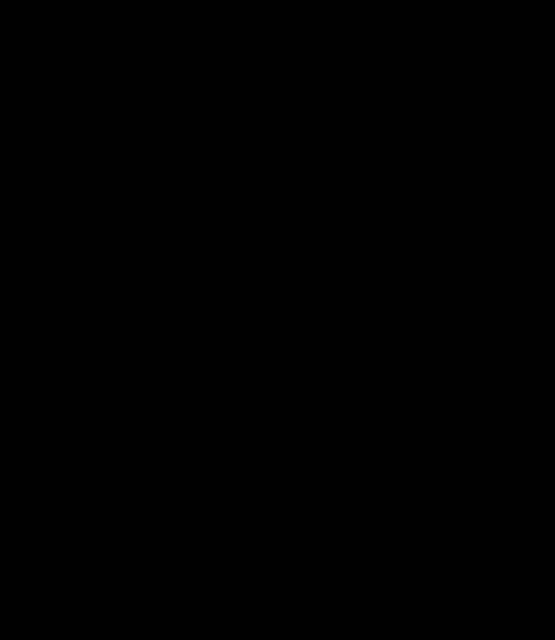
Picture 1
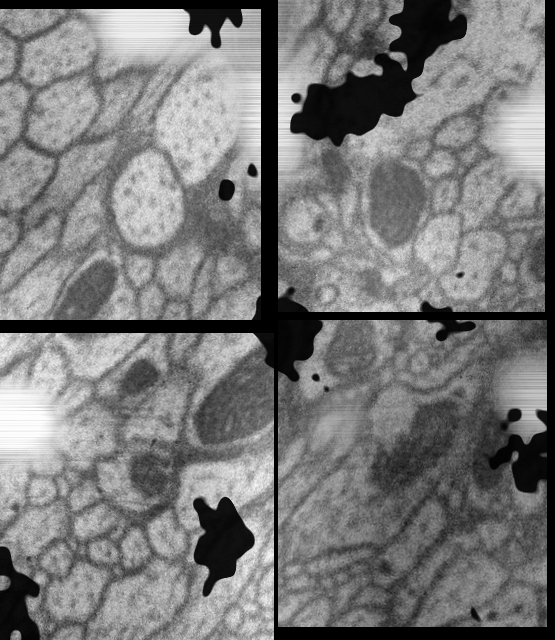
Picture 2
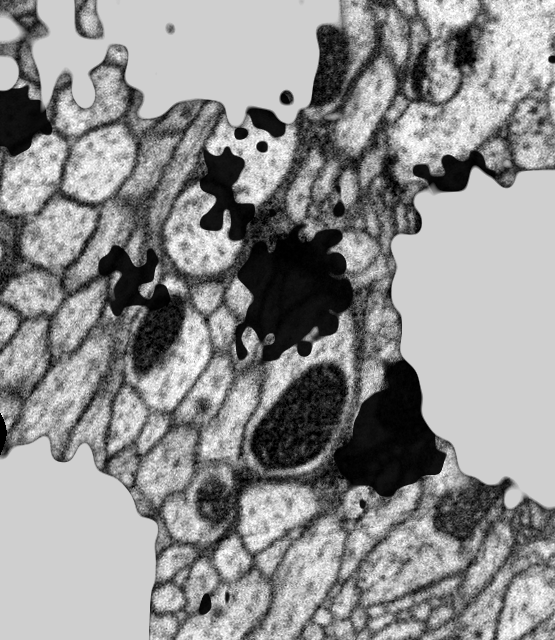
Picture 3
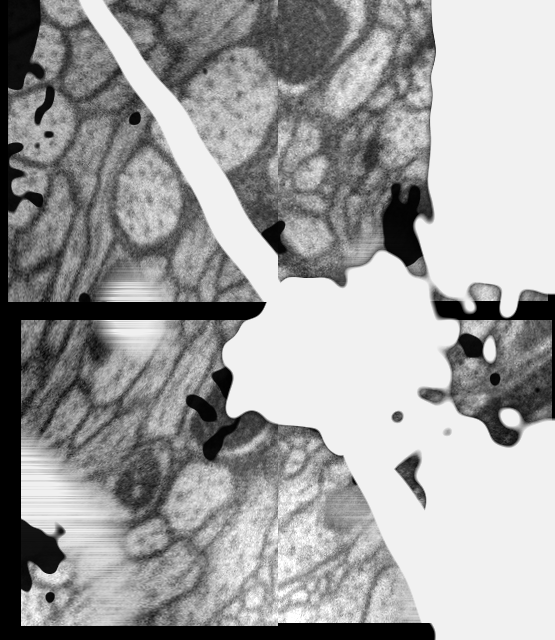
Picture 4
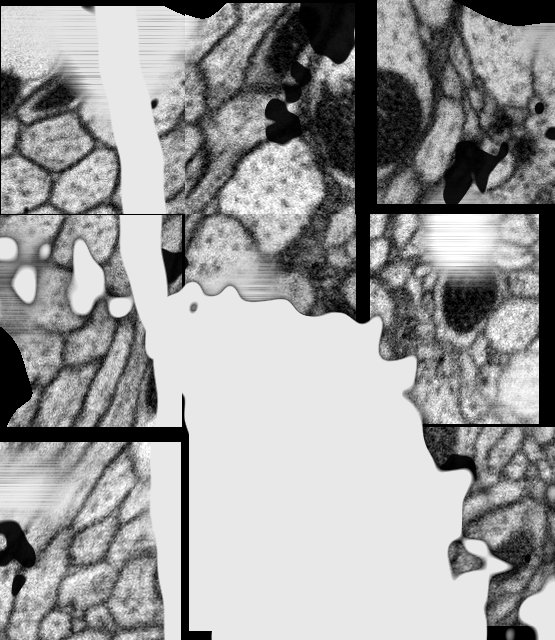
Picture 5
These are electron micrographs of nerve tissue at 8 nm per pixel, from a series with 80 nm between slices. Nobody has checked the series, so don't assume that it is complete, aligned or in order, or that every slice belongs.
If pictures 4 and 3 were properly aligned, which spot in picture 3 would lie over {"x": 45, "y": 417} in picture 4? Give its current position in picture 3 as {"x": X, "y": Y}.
{"x": 106, "y": 409}

